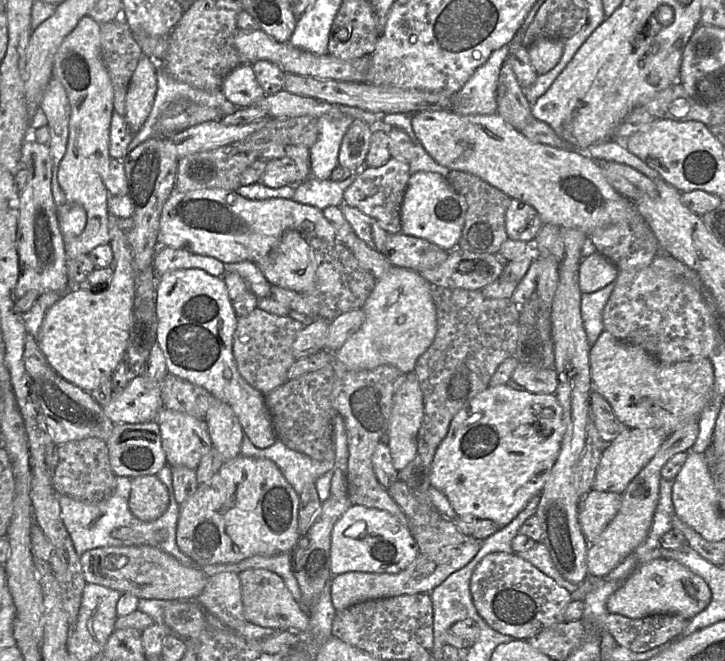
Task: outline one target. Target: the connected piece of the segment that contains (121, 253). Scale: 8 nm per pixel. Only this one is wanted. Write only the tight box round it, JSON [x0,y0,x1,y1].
[37,213,135,392]

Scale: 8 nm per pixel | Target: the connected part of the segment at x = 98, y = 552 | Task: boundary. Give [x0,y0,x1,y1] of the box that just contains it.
[80,545,208,600]

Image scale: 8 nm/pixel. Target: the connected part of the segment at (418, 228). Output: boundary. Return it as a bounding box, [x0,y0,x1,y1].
[401,171,467,251]

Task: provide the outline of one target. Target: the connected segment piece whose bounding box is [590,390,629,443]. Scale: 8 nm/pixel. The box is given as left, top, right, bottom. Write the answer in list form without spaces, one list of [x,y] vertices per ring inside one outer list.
[[[596,390],[590,393],[590,417],[606,443],[613,442],[629,429],[617,418],[604,396]]]

